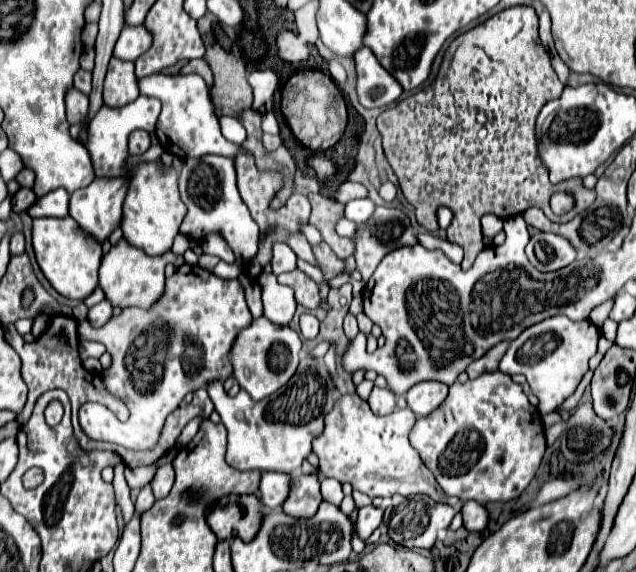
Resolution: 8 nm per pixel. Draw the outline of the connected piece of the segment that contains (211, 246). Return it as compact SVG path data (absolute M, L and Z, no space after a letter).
M215 233L215 235L209 235L209 237L201 243L201 249L203 249L203 253L217 255L217 257L223 259L225 263L235 263L233 251L227 247L227 243L223 241L223 237L219 237L217 233Z

